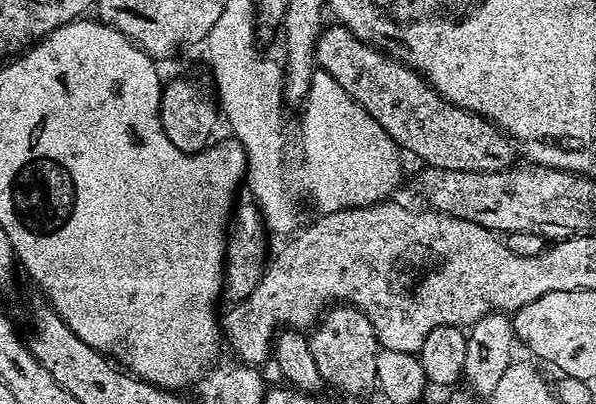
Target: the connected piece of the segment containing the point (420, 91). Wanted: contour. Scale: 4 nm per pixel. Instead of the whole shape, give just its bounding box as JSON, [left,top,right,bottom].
[315,24,516,172]

